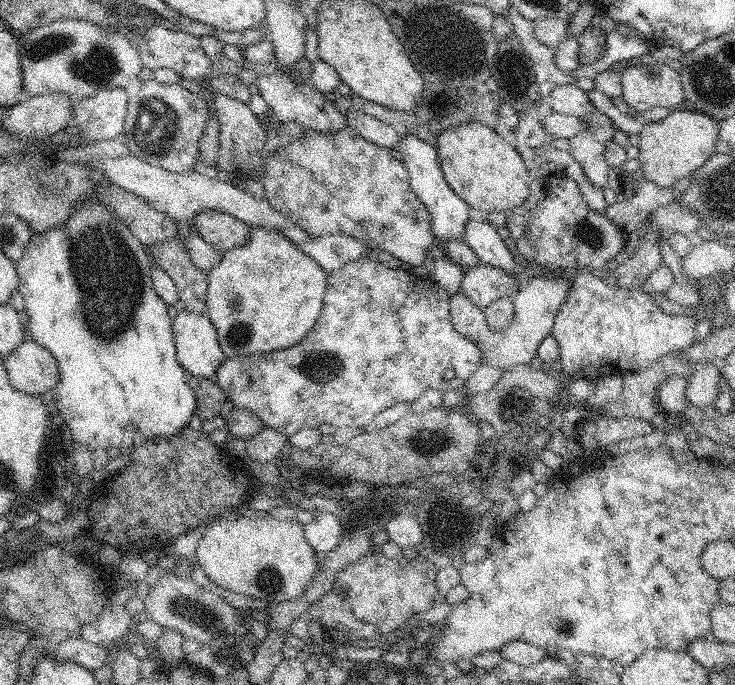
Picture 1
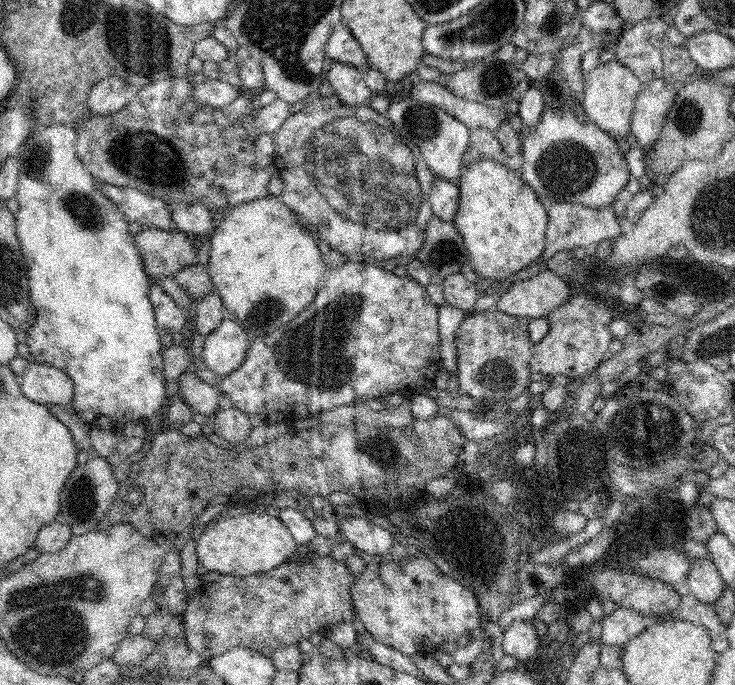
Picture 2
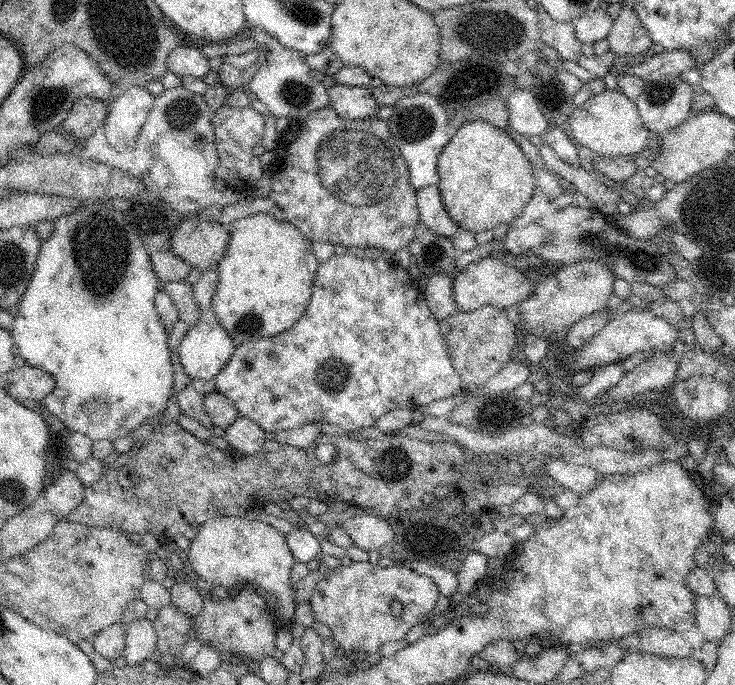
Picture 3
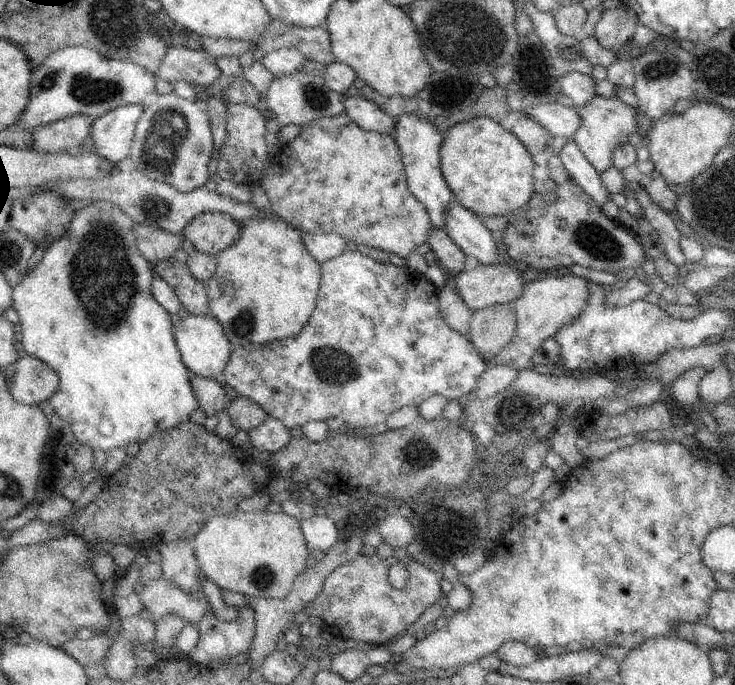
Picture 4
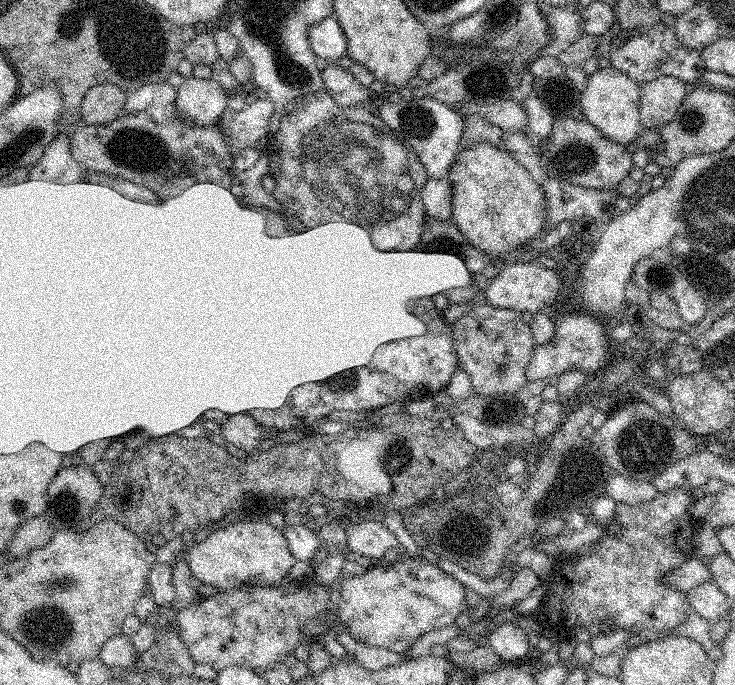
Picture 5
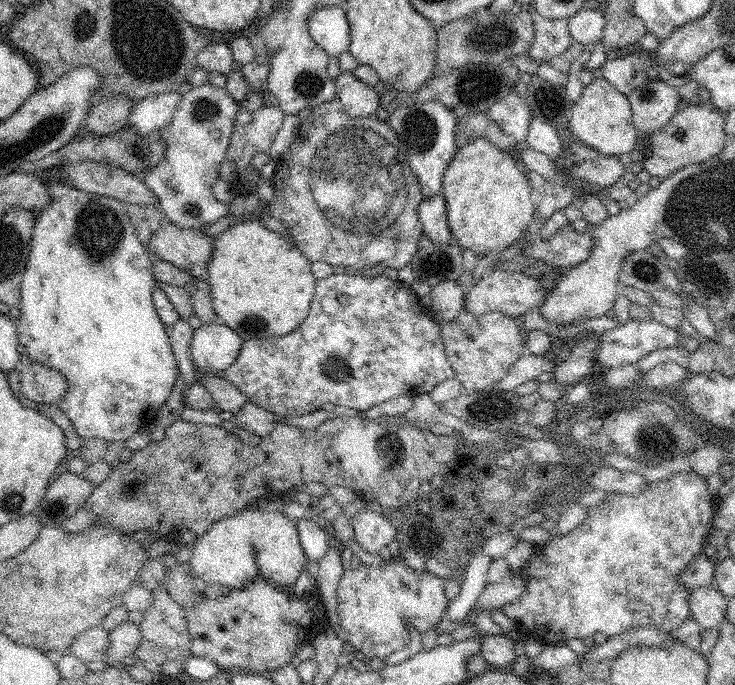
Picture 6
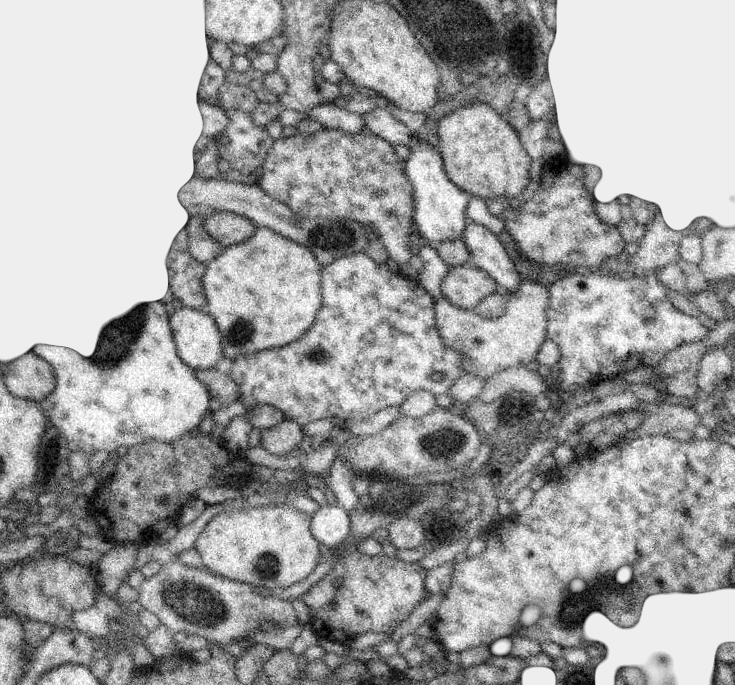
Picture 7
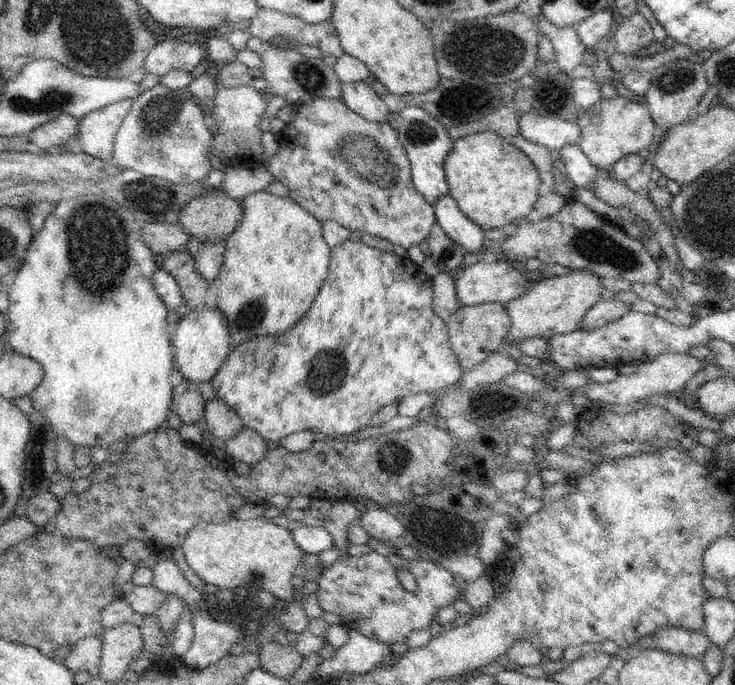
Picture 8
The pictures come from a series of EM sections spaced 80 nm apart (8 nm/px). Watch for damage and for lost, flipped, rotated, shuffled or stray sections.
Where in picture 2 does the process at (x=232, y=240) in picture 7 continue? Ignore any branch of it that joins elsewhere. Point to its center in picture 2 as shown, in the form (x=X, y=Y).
(x=165, y=254)

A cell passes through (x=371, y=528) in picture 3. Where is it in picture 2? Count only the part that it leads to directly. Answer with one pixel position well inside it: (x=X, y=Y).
(x=363, y=534)

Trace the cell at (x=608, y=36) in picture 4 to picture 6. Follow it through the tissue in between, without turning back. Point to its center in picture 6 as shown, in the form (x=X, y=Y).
(x=623, y=27)

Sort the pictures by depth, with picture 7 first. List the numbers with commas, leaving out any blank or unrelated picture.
7, 1, 4, 8, 3, 6, 5, 2

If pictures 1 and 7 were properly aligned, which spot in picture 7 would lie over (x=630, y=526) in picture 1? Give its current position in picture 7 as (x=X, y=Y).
(x=635, y=514)

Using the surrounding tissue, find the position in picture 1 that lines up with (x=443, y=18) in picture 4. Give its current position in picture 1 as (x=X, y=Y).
(x=429, y=29)

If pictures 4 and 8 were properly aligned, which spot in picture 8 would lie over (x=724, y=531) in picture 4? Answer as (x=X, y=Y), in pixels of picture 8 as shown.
(x=727, y=537)

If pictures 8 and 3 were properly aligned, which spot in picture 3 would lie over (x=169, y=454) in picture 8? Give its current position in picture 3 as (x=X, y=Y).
(x=179, y=446)

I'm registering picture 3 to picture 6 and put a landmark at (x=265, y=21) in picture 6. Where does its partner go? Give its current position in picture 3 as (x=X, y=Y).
(x=241, y=26)

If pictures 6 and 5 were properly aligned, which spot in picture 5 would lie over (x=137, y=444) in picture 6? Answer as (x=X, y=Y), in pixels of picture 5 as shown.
(x=130, y=448)

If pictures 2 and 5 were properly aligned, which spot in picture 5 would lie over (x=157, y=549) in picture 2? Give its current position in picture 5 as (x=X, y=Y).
(x=153, y=555)

